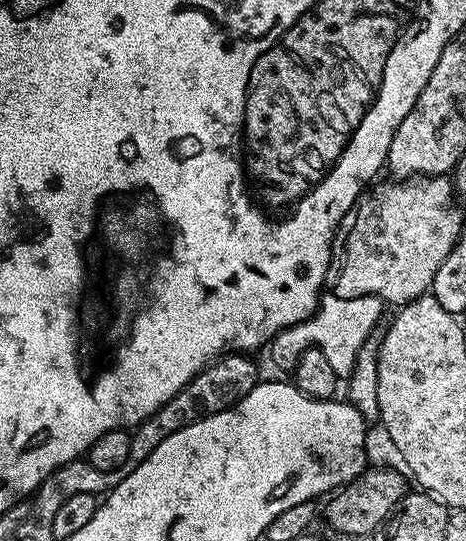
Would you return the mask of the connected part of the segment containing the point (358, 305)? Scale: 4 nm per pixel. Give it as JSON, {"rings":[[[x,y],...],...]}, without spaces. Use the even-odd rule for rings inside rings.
{"rings":[[[326,293],[320,297],[319,306],[311,317],[283,329],[271,340],[269,344],[271,360],[279,369],[291,372],[294,371],[301,356],[316,346],[325,353],[325,356],[329,356],[329,364],[333,365],[335,376],[345,380],[351,376],[361,348],[372,337],[371,332],[383,309],[385,309],[383,299],[372,294],[345,298]]]}

